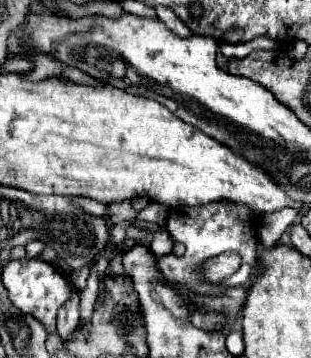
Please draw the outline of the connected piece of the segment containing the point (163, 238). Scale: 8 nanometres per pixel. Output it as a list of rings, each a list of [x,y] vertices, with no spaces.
[[[157,229],[157,233],[153,235],[153,241],[151,241],[151,251],[153,251],[157,257],[161,257],[173,253],[173,244],[174,241],[168,232]]]

